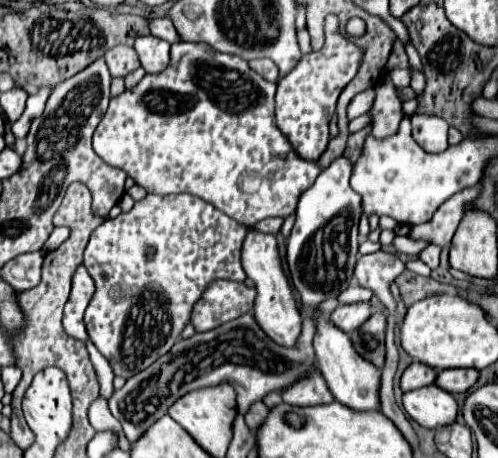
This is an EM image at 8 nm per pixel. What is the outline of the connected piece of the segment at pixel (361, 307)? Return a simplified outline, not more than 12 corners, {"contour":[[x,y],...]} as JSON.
{"contour":[[369,303],[339,305],[329,321],[343,333],[371,315]]}

